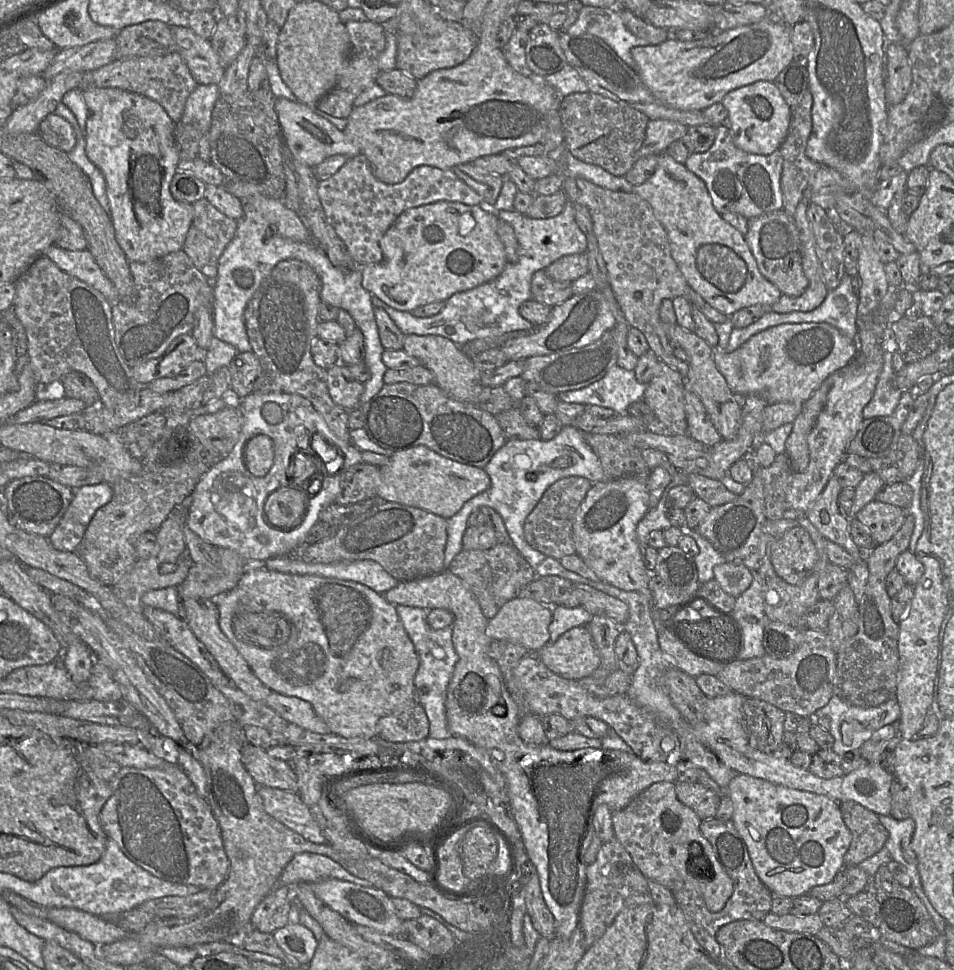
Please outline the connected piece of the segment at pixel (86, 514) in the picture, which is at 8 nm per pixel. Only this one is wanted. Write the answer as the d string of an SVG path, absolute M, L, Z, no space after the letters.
M106 482L81 486L75 490L74 498L63 516L76 517L87 527L96 511L108 504L112 497L111 485Z

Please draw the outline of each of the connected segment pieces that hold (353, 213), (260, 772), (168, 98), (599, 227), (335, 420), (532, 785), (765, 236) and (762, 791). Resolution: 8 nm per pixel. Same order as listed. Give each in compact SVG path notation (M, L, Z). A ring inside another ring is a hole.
M364 154L350 158L333 175L320 179L318 184L319 199L329 224L344 242L351 258L358 264L379 264L383 260L380 241L396 219L406 210L438 201L460 202L471 206L493 207L483 202L481 196L457 177L451 169L439 169L431 166L418 166L400 183L387 184L378 180L371 169L369 160Z
M246 741L241 749L241 761L258 787L298 793L298 777L291 763L270 757L265 749Z
M175 51L165 56L117 59L110 64L86 72L78 88L81 91L93 88L119 88L144 95L158 102L176 123L181 121L186 100L197 85L188 66Z
M564 176L562 190L569 201L585 206L591 215L609 284L628 324L644 334L650 350L661 361L676 368L685 378L689 363L673 354L659 309L664 299L683 296L690 286L671 255L667 231L655 217L651 205L634 192L612 191L581 177Z
M296 259L282 260L247 303L244 310L245 326L252 351L261 364L261 372L252 392L282 392L303 396L322 415L337 438L350 441L348 411L331 399L326 370L317 366L311 355L311 343L317 337L319 324L320 288L319 277L308 264Z
M446 570L414 580L400 581L383 596L393 605L424 610L444 609L453 614L452 642L458 661L445 700L448 728L453 736L463 737L474 745L490 751L493 764L505 778L512 815L521 832L526 853L538 873L543 899L554 917L556 937L569 938L579 926L588 866L584 861L584 854L594 836L594 811L604 804L614 813L625 808L650 785L663 781L676 782L675 766L665 762L644 761L633 752L606 750L603 747L560 751L549 744L525 743L517 732L522 710L507 690L498 664L489 655L489 645L492 642L486 634L489 620L483 615L476 597L464 582Z
M783 209L749 219L745 240L760 273L774 284L781 294L796 297L806 290L809 282L802 269L799 231Z
M746 774L736 775L725 793L733 803L731 820L747 846L754 870L773 895L795 898L808 894L812 888L832 882L845 867L844 856L852 836L837 801L822 794L788 788Z

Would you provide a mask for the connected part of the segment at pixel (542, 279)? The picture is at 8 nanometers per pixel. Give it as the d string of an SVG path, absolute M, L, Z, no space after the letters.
M544 269L537 271L531 280L532 299L554 307L572 297L571 282L558 282L546 274Z

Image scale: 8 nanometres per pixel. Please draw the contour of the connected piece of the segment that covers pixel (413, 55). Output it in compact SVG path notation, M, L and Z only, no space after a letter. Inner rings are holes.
M448 21L444 31L434 37L398 33L396 38L396 69L420 80L435 70L451 68L466 61L477 46L478 32L457 21Z

